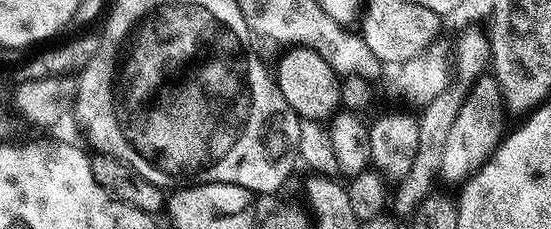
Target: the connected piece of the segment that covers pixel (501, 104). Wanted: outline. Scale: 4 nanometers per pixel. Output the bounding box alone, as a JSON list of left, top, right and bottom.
[441,74,508,186]

